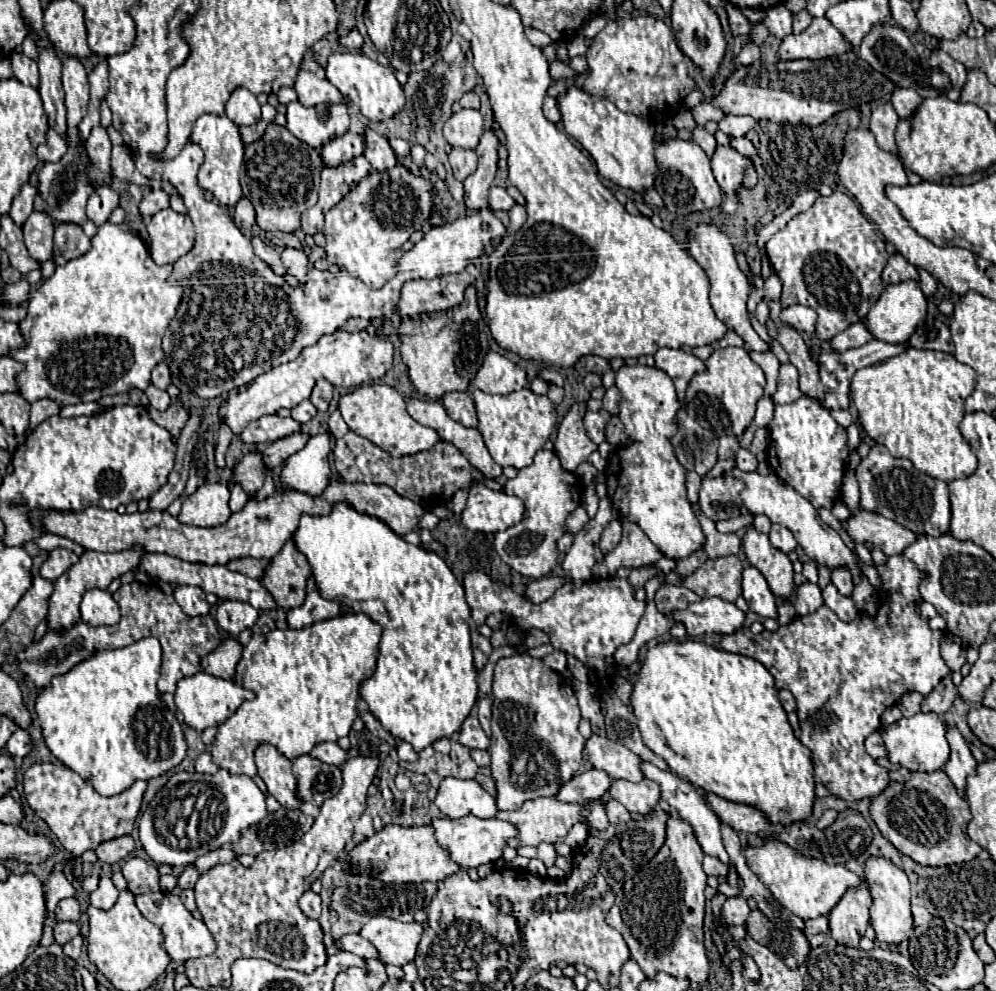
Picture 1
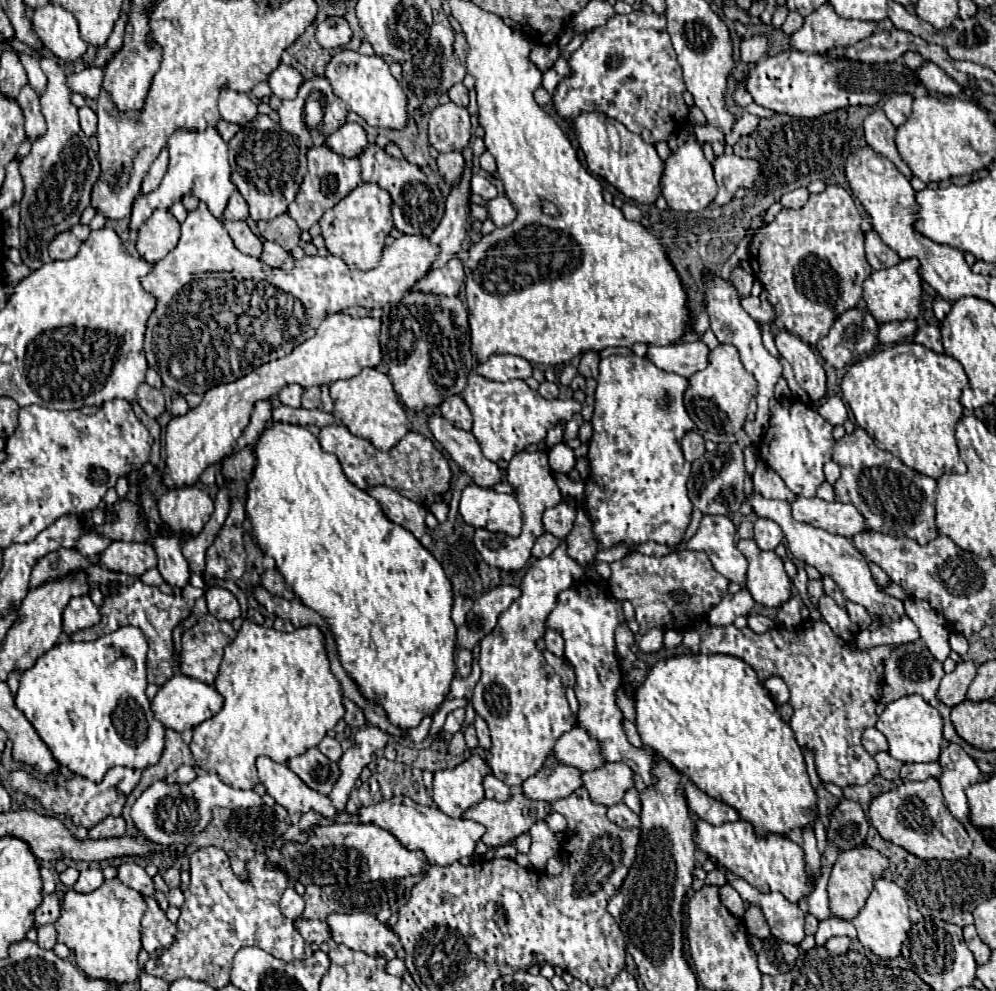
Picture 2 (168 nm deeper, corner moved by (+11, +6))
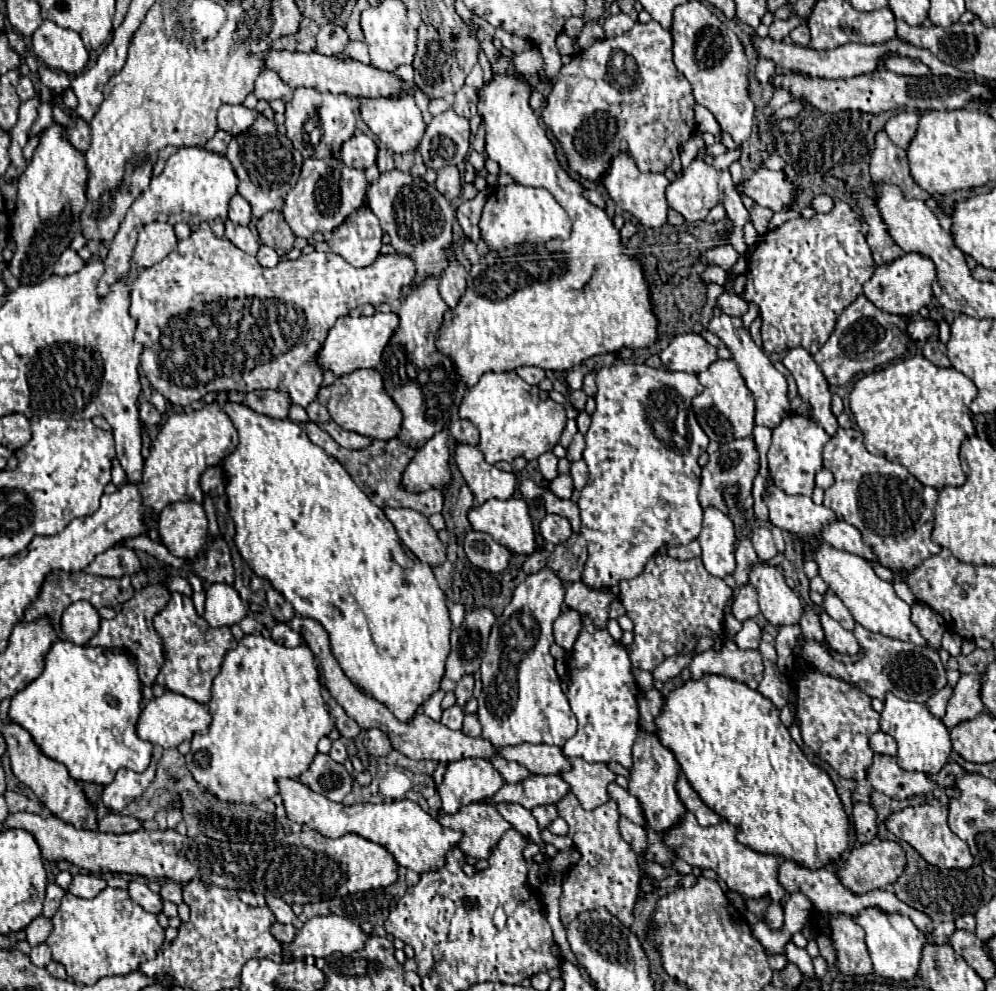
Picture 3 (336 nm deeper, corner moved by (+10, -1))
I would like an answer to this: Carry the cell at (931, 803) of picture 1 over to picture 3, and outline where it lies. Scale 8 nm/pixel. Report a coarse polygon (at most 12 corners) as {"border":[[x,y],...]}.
{"border":[[930,799],[886,819],[886,829],[936,867],[968,869],[972,853]]}

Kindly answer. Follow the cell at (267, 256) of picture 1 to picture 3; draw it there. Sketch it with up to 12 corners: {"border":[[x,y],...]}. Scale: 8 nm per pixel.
{"border":[[226,221],[226,237],[244,253],[256,255],[258,241],[248,227]]}

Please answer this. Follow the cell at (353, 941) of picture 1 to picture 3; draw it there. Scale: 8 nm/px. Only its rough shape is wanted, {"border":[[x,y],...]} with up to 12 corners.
{"border":[[274,923],[274,937],[282,943],[292,943],[298,927]]}

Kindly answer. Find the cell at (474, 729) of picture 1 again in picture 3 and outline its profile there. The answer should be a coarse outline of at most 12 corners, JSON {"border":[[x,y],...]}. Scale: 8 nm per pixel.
{"border":[[454,705],[444,711],[442,725],[462,729],[462,707]]}

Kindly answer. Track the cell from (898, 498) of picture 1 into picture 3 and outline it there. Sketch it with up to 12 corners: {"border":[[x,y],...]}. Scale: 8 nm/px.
{"border":[[858,429],[824,447],[824,505],[884,567],[912,569],[938,491],[872,455]]}

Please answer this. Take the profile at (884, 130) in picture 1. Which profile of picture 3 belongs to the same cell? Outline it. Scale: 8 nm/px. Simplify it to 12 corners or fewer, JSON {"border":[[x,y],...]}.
{"border":[[876,133],[870,175],[898,185],[906,197],[926,201],[908,169],[906,151]]}

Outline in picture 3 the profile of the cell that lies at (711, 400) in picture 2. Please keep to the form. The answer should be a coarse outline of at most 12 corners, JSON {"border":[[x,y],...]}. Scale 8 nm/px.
{"border":[[734,359],[698,375],[692,399],[710,441],[730,443],[754,427],[754,395]]}

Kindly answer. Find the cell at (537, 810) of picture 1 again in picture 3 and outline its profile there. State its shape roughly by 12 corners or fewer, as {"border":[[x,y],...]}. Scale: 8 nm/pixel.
{"border":[[470,803],[438,821],[462,831],[458,847],[488,859],[512,829],[492,803]]}

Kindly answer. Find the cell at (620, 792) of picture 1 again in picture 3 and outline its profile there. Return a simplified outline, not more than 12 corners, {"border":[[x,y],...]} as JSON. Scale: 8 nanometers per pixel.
{"border":[[570,759],[562,773],[584,809],[610,801],[616,773],[606,763]]}

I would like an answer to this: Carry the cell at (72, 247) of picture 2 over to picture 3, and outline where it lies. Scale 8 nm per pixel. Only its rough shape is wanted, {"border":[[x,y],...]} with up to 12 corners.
{"border":[[68,247],[54,263],[56,275],[76,273],[84,259]]}

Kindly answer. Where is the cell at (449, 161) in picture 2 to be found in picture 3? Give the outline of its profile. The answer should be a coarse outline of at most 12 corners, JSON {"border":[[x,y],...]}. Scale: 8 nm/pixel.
{"border":[[456,165],[436,171],[436,189],[456,199],[462,189]]}

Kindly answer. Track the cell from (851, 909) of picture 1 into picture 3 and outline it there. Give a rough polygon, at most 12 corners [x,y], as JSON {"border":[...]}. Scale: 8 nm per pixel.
{"border":[[896,841],[856,845],[838,869],[856,895],[894,883],[906,865]]}

